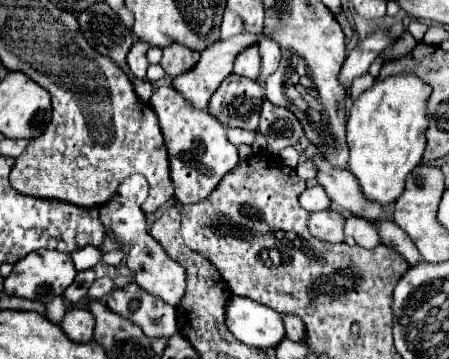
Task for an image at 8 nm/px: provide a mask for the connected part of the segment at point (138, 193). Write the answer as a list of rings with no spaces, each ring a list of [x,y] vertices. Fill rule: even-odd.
[[[129,175],[119,185],[117,195],[113,195],[113,199],[101,207],[101,221],[109,229],[109,235],[115,239],[115,243],[127,251],[127,267],[135,273],[133,281],[151,295],[157,295],[165,303],[177,307],[185,293],[185,269],[177,265],[147,231],[145,215],[141,211],[141,203],[147,199],[147,191],[147,181],[141,175]]]

